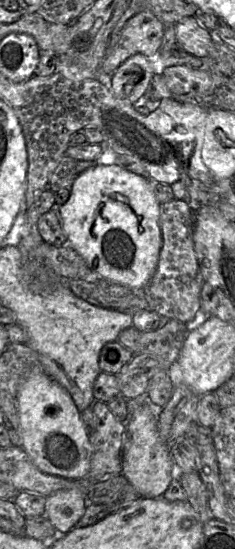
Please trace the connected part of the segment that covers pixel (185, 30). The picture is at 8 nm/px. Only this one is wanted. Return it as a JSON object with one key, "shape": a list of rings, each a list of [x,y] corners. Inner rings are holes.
{"shape":[[[196,16],[182,19],[175,24],[175,29],[178,42],[191,55],[205,58],[211,53],[214,35],[200,24]]]}

